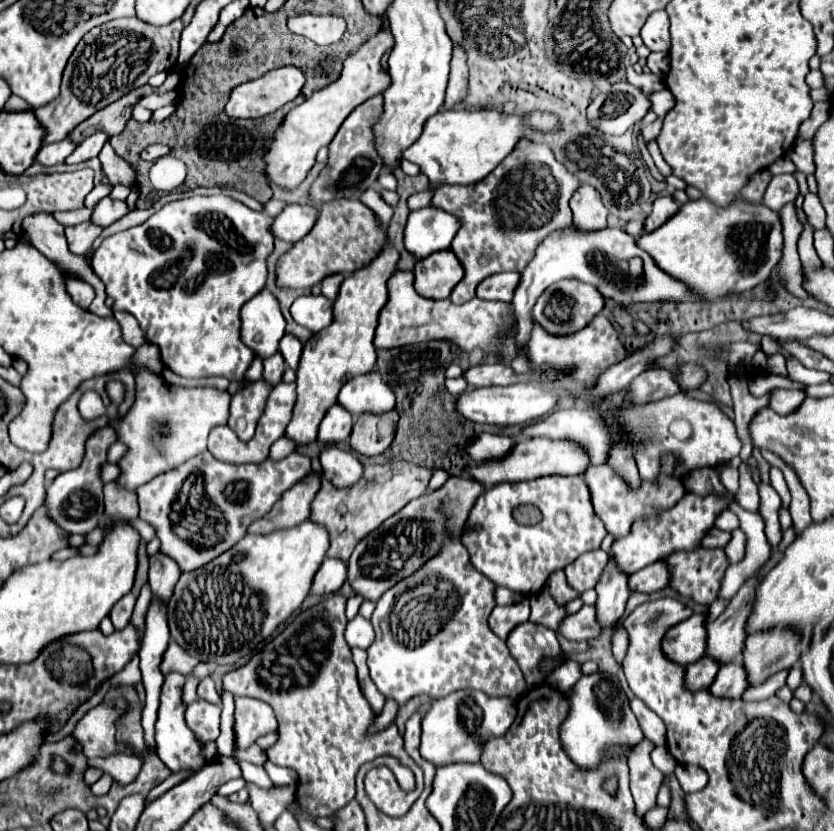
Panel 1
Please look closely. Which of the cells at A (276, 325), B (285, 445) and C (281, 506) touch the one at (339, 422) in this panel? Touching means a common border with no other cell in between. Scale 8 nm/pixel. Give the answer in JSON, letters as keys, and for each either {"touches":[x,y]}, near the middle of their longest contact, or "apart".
{"A":"apart","B":"apart","C":"apart"}

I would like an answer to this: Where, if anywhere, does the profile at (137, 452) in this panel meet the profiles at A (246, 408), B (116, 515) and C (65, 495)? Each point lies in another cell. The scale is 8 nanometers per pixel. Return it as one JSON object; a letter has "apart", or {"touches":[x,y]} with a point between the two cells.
{"A":{"touches":[228,410]},"B":{"touches":[124,487]},"C":{"touches":[115,431]}}

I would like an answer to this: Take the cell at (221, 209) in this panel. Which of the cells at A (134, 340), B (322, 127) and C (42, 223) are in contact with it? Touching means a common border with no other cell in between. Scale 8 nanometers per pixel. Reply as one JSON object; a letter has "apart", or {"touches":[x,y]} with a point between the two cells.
{"A":{"touches":[135,319]},"B":"apart","C":{"touches":[99,279]}}

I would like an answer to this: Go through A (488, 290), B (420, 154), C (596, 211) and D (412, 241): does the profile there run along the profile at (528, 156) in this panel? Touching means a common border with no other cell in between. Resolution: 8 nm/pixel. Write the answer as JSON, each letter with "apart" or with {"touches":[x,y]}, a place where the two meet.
{"A":{"touches":[492,275]},"B":{"touches":[485,176]},"C":{"touches":[569,204]},"D":{"touches":[455,215]}}

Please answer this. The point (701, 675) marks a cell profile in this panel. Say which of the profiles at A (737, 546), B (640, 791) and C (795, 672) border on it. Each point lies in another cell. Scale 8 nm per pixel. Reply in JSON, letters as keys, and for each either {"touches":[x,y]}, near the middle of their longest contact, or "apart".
{"A":"apart","B":"apart","C":"apart"}

